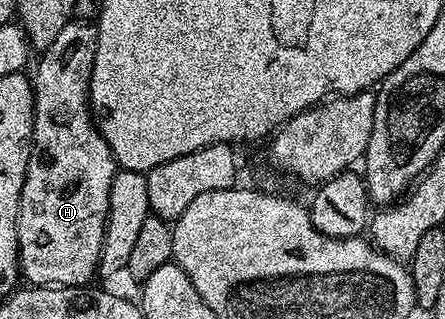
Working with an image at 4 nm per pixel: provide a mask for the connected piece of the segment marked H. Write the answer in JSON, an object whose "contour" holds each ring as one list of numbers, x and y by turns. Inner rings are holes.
{"contour":[[71,21,63,25,55,41,40,52,37,79,35,75,32,80,35,96,33,148,17,214,17,262,24,282,35,287,79,287,88,284,92,280,89,278,99,271,111,181,119,168,89,109,89,86,96,52,96,26,89,21]]}

